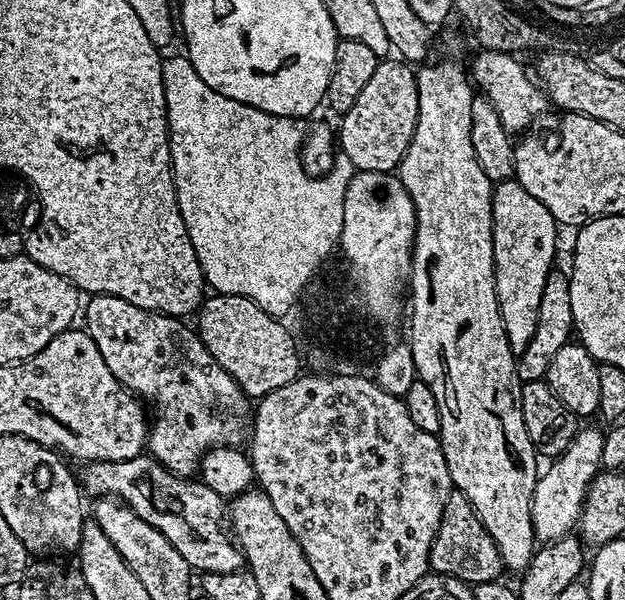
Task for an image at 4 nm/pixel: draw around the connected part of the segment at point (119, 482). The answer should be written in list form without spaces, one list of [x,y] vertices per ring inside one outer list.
[[[144,454],[121,462],[92,460],[78,469],[82,491],[91,498],[118,498],[153,526],[185,558],[196,573],[229,574],[240,571],[245,561],[225,527],[225,500],[198,479],[176,476],[154,456]]]

